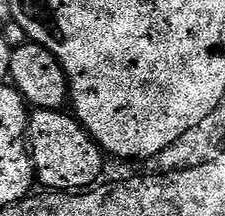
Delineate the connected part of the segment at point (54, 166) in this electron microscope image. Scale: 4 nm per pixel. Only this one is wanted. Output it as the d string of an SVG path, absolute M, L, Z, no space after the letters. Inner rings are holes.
M67 110L32 111L25 137L35 167L36 181L52 192L77 192L98 185L101 178L101 150L99 143L88 134L83 125Z

